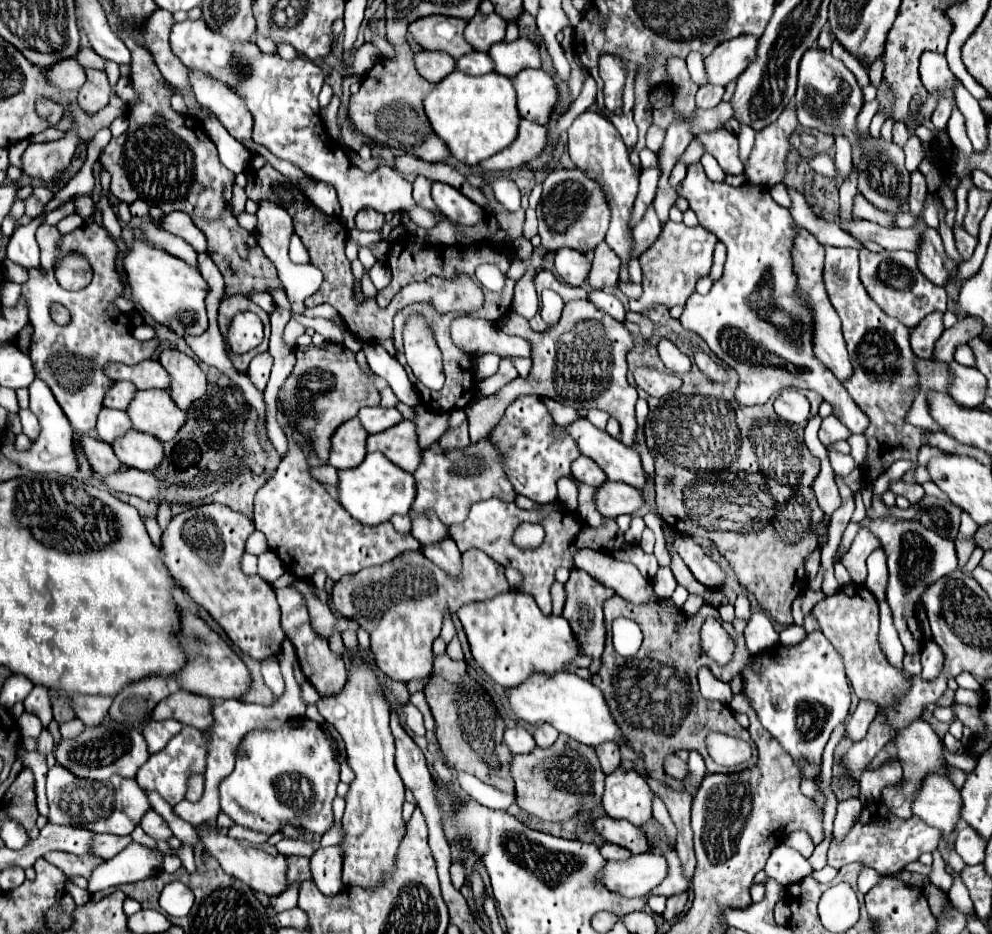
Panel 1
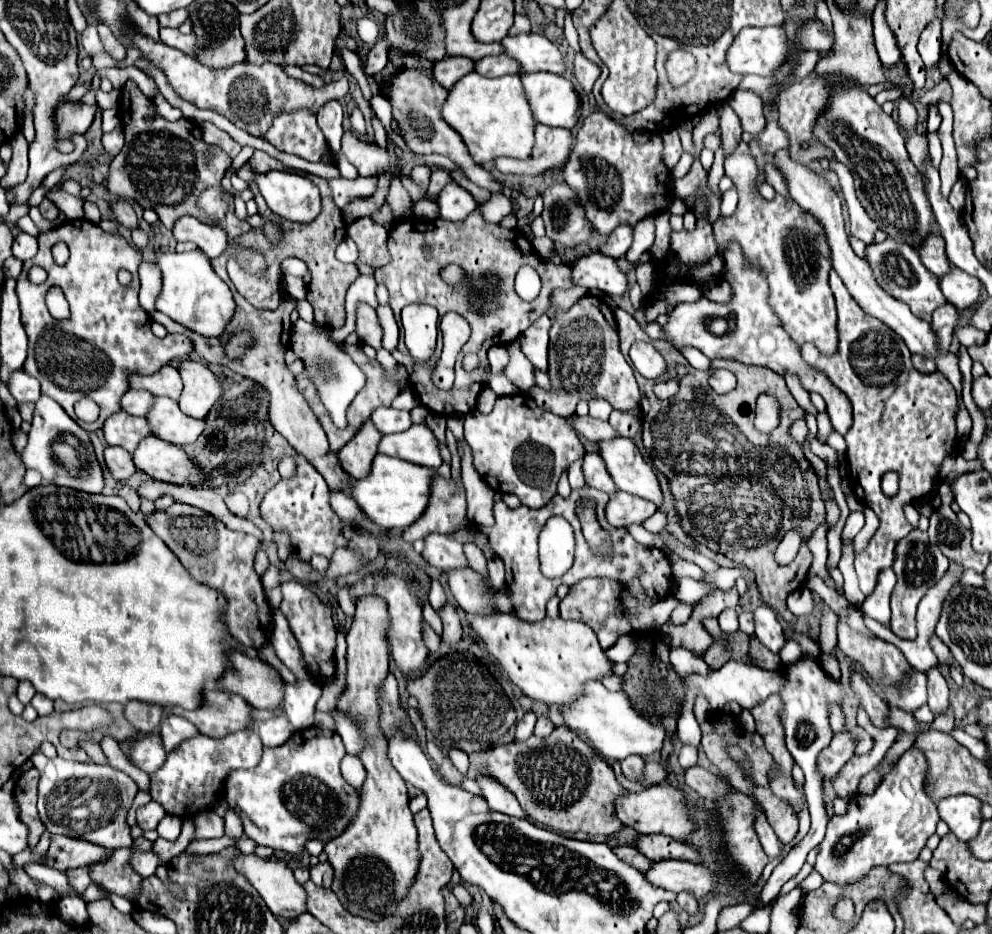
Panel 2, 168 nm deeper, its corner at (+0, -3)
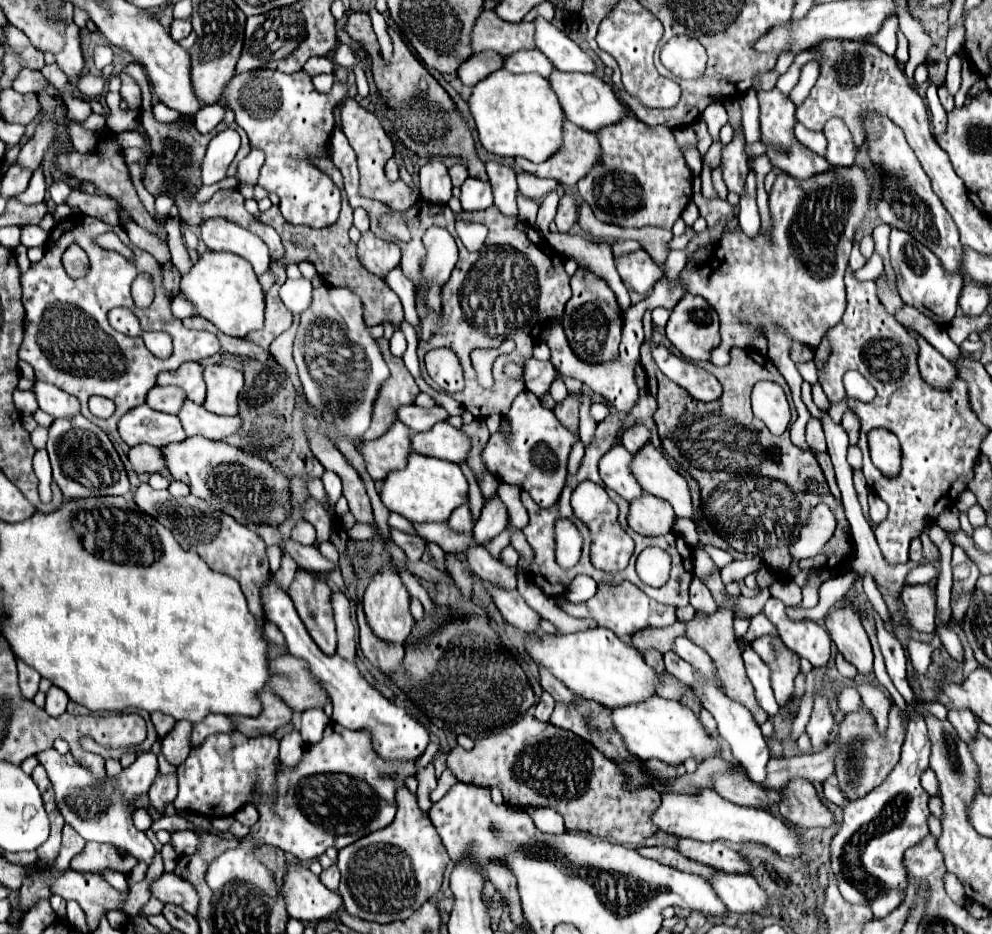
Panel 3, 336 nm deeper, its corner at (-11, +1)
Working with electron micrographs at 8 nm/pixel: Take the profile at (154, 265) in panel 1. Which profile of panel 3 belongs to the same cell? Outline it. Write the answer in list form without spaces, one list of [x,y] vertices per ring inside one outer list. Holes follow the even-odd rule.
[[[207,250],[189,274],[181,278],[181,292],[195,304],[199,316],[213,322],[223,334],[245,336],[251,330],[261,330],[265,322],[265,294],[247,260],[231,252]]]

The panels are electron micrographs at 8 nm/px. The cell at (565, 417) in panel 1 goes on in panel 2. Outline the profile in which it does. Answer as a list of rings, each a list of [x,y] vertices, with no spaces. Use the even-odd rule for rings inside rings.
[[[572,414],[566,418],[568,426],[572,426],[572,430],[586,438],[586,440],[592,440],[592,442],[600,442],[600,440],[608,440],[608,438],[614,438],[616,432],[614,428],[608,424],[608,422],[602,422],[602,420],[596,420],[592,416],[578,416],[578,414]]]

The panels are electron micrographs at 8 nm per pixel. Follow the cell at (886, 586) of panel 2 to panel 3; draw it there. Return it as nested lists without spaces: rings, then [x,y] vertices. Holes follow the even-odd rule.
[[[919,566],[913,568],[905,580],[905,584],[915,584],[915,582],[931,582],[939,576],[939,568],[935,566]]]

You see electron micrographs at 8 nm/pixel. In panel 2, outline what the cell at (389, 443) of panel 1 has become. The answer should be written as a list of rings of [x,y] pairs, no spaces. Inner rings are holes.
[[[412,424],[406,432],[382,436],[378,452],[434,470],[442,464],[438,442],[426,424]]]

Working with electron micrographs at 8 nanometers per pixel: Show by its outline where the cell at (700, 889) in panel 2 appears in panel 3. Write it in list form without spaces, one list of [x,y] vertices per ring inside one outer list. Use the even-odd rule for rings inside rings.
[[[715,872],[711,886],[717,896],[727,904],[727,908],[735,914],[763,914],[769,906],[765,890],[749,874]]]

